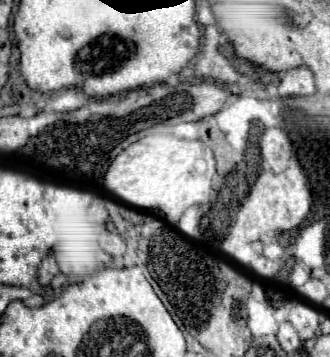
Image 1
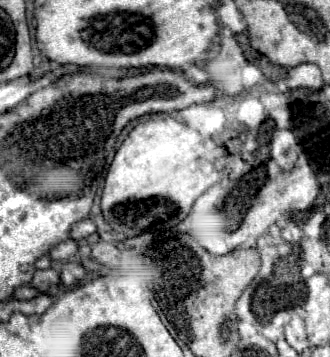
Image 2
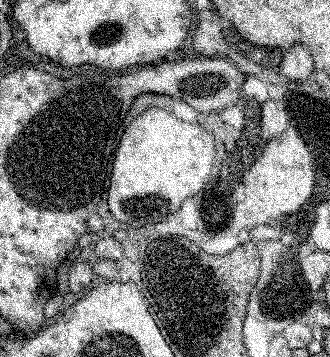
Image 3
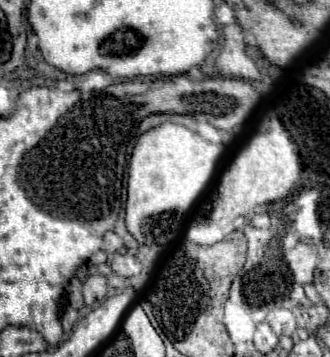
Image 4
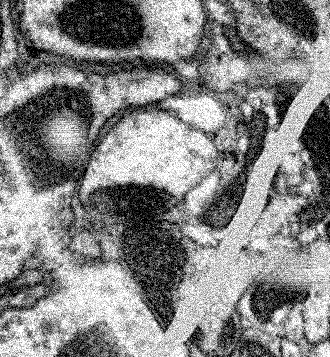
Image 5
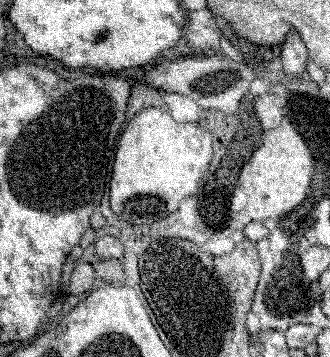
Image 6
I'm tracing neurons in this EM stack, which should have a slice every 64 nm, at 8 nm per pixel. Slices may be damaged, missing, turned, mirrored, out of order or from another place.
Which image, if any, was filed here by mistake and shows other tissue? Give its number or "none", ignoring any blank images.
none

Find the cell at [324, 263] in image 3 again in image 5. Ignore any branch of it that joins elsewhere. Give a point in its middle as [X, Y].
[318, 301]

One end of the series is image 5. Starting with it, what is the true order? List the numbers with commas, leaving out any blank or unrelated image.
5, 2, 1, 4, 3, 6

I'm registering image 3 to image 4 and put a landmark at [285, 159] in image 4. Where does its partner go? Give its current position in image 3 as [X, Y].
[303, 174]

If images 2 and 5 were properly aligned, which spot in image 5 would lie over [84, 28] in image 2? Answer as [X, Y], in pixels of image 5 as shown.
[66, 17]

